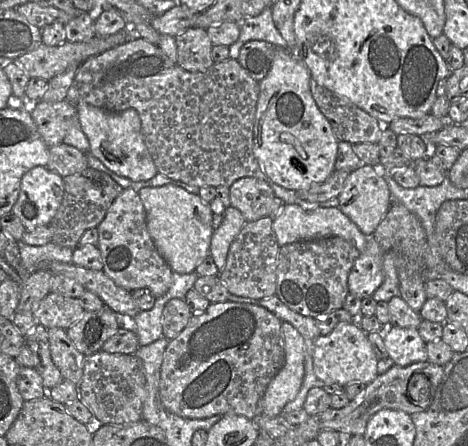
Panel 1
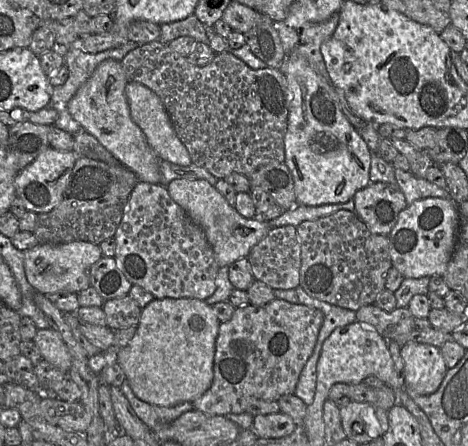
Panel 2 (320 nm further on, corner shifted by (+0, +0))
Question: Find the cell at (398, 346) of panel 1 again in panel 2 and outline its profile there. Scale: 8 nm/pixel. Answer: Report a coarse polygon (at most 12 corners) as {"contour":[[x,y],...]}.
{"contour":[[409,342],[405,387],[436,392],[448,370],[440,348]]}

